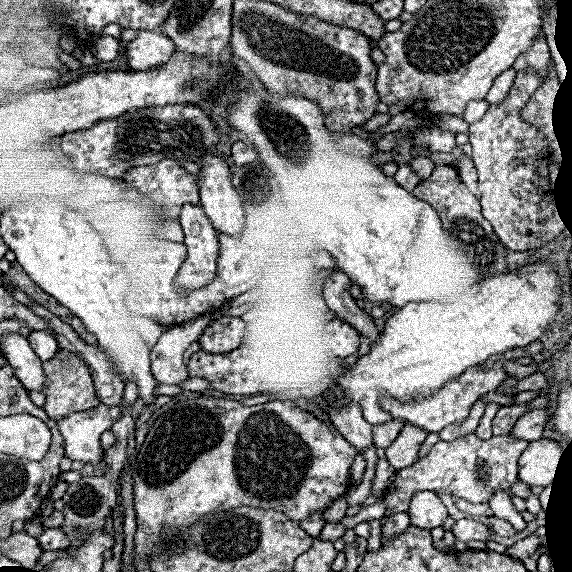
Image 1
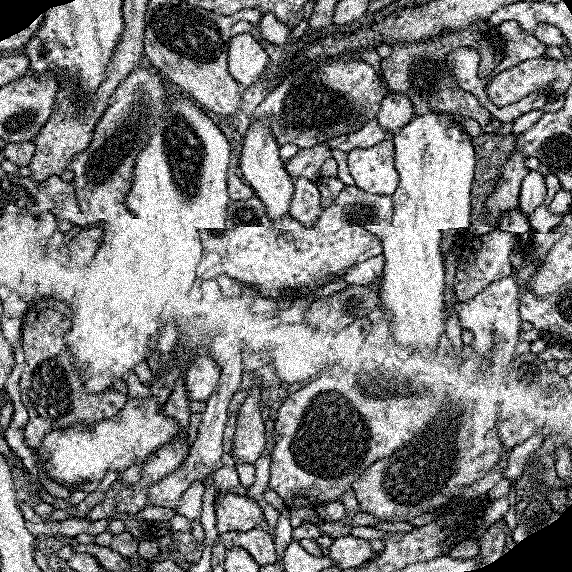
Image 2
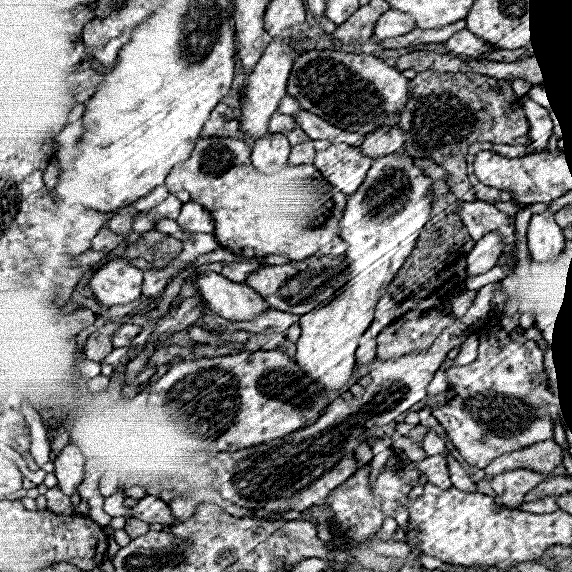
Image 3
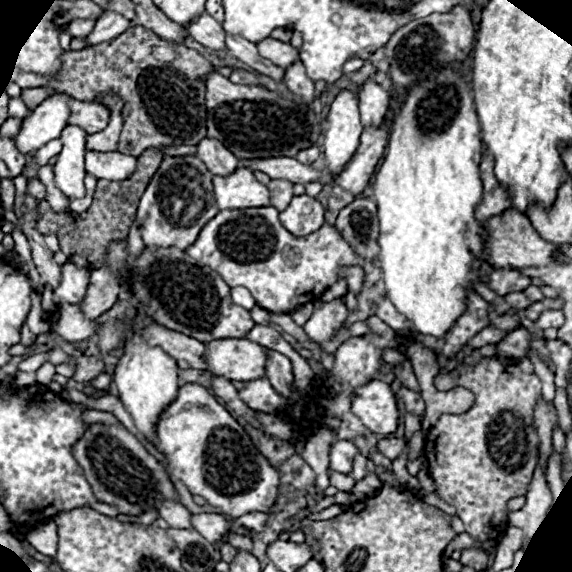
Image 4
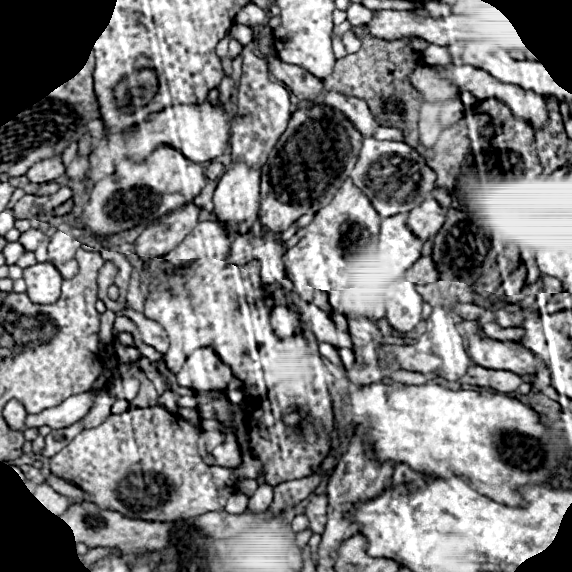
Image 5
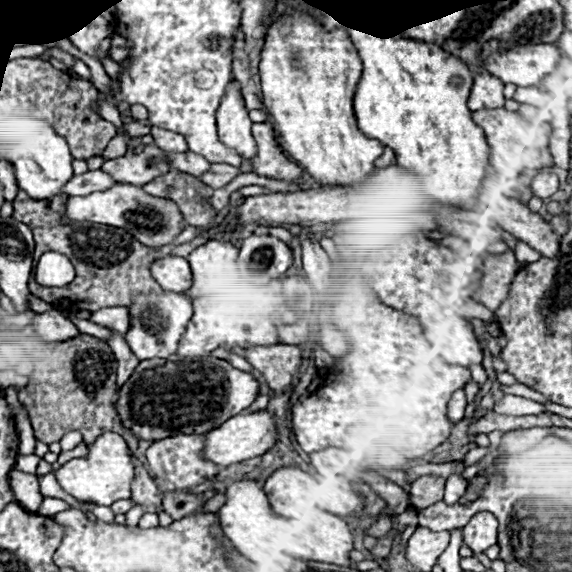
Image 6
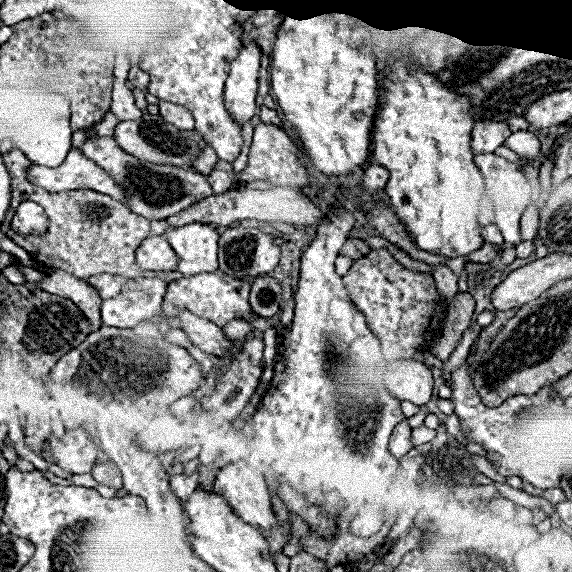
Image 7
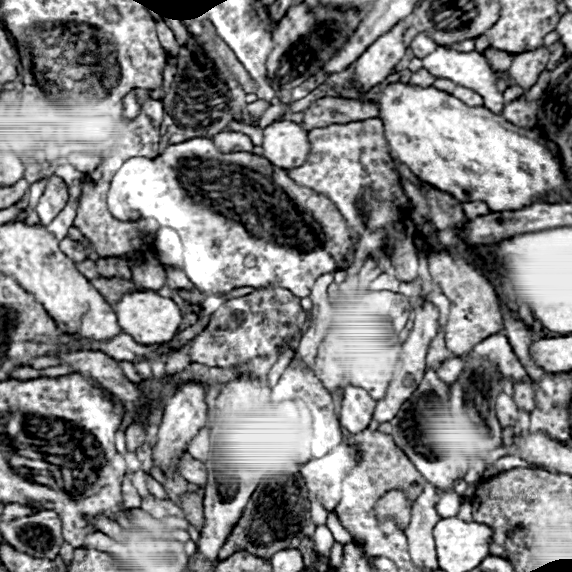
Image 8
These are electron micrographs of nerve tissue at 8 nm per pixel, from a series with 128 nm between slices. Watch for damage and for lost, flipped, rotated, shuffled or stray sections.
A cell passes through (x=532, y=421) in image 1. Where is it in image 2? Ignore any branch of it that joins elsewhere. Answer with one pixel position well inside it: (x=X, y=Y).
(x=82, y=563)

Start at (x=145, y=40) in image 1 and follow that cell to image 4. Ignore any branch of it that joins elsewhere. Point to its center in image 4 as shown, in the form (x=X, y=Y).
(x=373, y=102)

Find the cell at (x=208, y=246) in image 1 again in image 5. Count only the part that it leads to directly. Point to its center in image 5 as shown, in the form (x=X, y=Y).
(x=401, y=303)

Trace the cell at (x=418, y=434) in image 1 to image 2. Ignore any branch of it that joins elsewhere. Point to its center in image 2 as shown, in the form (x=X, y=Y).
(x=233, y=513)

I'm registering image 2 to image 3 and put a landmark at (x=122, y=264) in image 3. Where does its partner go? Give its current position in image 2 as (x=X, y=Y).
(x=186, y=355)

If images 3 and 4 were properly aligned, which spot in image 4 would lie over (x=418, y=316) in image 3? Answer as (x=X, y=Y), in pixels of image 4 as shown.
(x=92, y=278)

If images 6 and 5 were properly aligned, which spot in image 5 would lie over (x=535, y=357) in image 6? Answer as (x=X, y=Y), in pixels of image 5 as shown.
(x=148, y=435)

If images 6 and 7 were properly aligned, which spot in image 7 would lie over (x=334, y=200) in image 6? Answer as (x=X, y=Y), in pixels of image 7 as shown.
(x=322, y=208)

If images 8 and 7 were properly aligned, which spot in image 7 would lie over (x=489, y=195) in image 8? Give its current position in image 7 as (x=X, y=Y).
(x=393, y=161)

